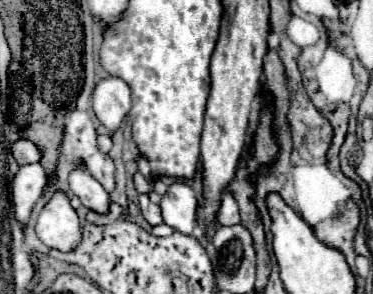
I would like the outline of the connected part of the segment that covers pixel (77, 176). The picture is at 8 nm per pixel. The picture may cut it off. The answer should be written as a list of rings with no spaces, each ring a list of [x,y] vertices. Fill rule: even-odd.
[[[83,160],[69,172],[69,188],[71,188],[73,194],[77,194],[81,198],[83,206],[87,206],[91,210],[97,210],[97,212],[107,212],[109,210],[109,194],[93,178],[89,168],[85,168]]]

